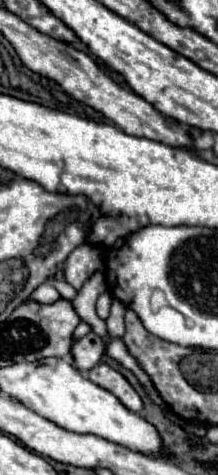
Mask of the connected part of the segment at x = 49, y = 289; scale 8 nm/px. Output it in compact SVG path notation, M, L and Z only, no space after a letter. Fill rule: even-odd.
M40 284L34 292L32 292L32 298L30 300L36 300L40 304L52 304L60 298L58 290L52 286L52 284Z

